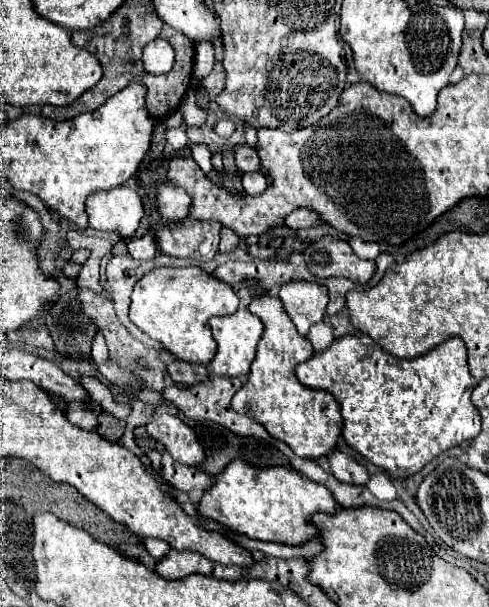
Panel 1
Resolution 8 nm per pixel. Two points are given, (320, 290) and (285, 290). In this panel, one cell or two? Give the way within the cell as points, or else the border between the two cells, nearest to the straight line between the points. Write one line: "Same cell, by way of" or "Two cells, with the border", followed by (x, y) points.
Same cell, by way of (303, 293)

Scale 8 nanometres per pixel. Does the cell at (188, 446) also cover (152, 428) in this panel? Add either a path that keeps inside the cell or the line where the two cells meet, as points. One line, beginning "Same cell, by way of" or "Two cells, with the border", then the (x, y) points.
Same cell, by way of (176, 445)

